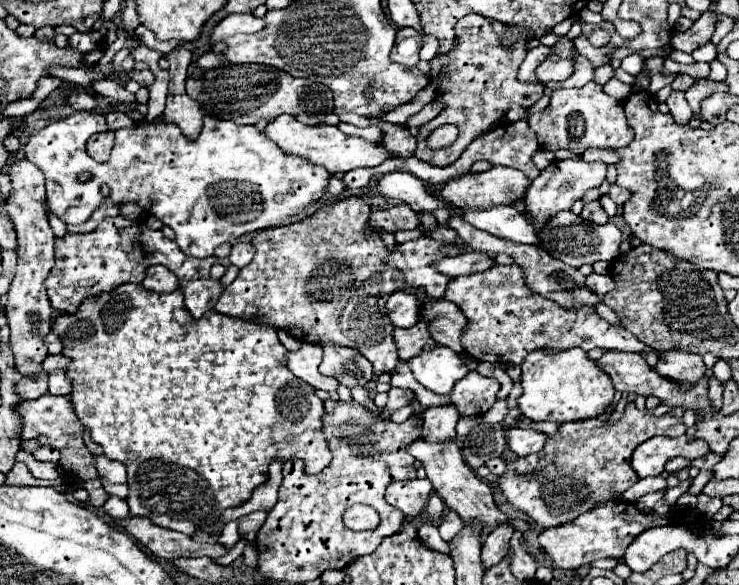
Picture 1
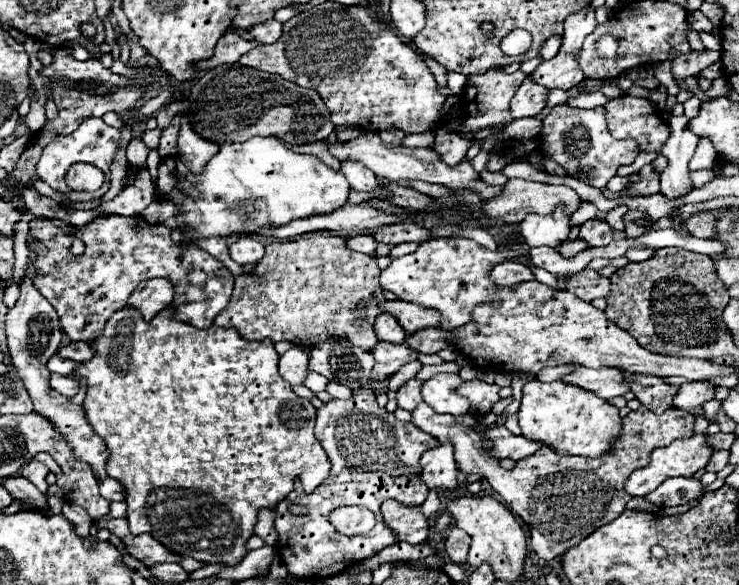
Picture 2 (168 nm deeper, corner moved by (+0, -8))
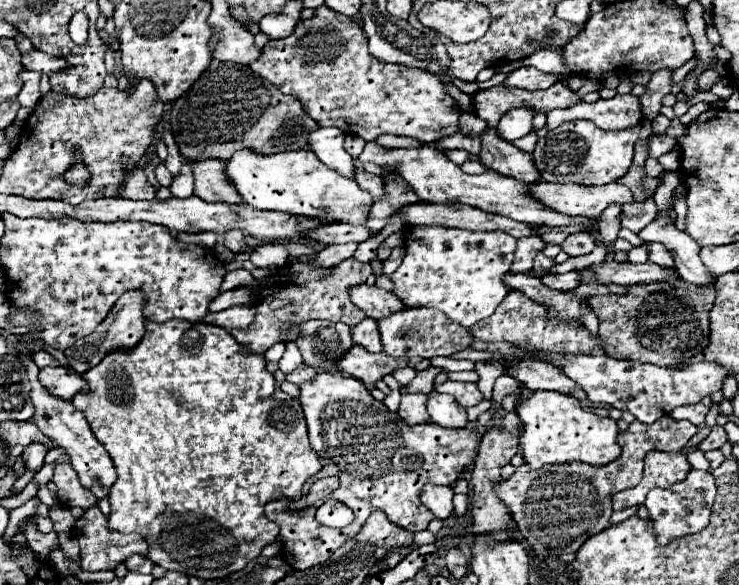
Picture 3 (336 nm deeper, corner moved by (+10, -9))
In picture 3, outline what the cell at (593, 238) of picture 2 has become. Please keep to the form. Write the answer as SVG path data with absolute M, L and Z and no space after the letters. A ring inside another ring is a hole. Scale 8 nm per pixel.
M589 230L583 232L573 232L567 236L567 240L561 244L561 248L569 254L569 256L579 256L579 254L589 254L593 248L597 246L595 236Z

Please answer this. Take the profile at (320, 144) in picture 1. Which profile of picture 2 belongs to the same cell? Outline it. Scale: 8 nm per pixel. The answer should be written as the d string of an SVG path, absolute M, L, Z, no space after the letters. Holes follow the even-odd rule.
M363 133L357 139L351 139L347 143L335 143L329 147L331 153L339 159L353 159L353 161L361 161L363 165L367 165L379 179L391 181L391 183L401 183L407 185L407 181L411 179L421 179L427 183L435 183L435 185L443 185L447 187L451 193L459 191L459 189L469 189L473 193L477 193L481 197L481 201L489 201L495 199L495 195L499 195L503 191L503 187L499 185L487 185L485 181L481 181L479 173L471 167L472 158L481 151L481 140L473 140L473 145L467 151L467 159L459 161L457 165L447 165L441 161L439 153L435 149L409 149L409 147L401 147L401 145L391 145L391 143L383 143L381 137L377 133Z

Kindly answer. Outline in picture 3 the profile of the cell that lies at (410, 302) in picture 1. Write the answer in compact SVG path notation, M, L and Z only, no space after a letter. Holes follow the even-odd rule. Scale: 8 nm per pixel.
M365 318L361 320L357 326L351 328L353 340L361 346L365 346L369 352L381 352L381 338L379 338L379 330L377 330L377 320L373 318Z

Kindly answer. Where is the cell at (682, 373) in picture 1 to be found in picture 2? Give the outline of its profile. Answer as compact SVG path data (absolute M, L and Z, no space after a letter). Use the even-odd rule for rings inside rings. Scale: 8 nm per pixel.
M707 381L685 383L679 387L679 393L673 399L673 407L693 413L695 417L703 417L703 405L715 397L715 385Z

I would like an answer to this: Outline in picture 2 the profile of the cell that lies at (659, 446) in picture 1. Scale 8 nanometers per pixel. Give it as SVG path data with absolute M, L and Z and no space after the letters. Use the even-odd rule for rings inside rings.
M697 433L689 439L683 439L683 441L673 441L671 445L667 447L661 447L661 449L655 449L651 453L651 463L643 469L637 469L629 479L627 479L627 493L631 497L645 497L647 493L655 491L665 479L671 479L671 477L693 477L699 469L705 469L709 457L711 457L713 449L707 445L707 433Z

